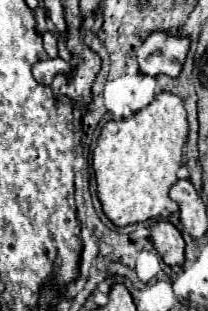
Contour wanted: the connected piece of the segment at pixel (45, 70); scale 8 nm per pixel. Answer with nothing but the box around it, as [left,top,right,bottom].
[33,58,71,86]

